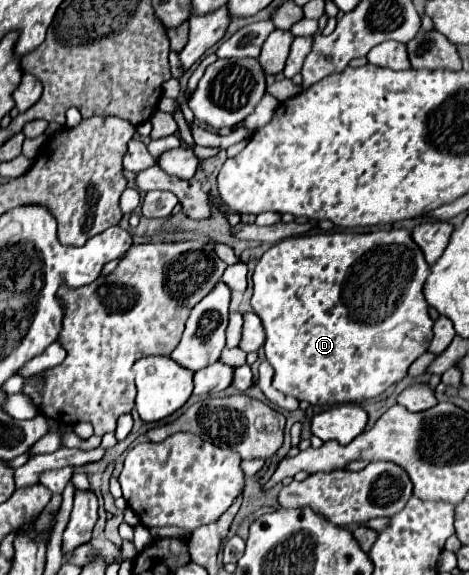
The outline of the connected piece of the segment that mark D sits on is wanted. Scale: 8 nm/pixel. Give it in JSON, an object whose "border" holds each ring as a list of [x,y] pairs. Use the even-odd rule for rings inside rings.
{"border":[[[391,229],[391,231],[373,231],[373,233],[317,233],[317,235],[299,235],[299,237],[289,237],[273,245],[265,255],[259,259],[255,271],[253,271],[253,297],[251,297],[251,307],[253,311],[261,317],[263,327],[267,331],[267,341],[265,341],[265,355],[267,361],[271,359],[271,367],[275,371],[273,375],[273,387],[285,395],[293,395],[299,401],[307,401],[311,405],[327,407],[335,403],[351,403],[351,401],[363,401],[369,397],[381,395],[387,387],[393,383],[401,381],[407,375],[409,365],[421,357],[429,341],[433,339],[433,319],[429,317],[427,301],[423,295],[425,281],[429,277],[429,263],[425,261],[425,255],[413,241],[411,233],[407,229]]]}

